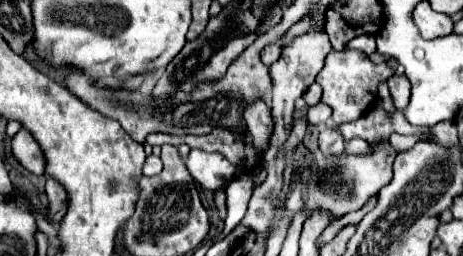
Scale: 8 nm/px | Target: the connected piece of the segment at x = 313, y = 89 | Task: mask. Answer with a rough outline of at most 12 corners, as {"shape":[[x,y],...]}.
{"shape":[[317,82],[303,94],[309,106],[319,104],[323,88]]}

